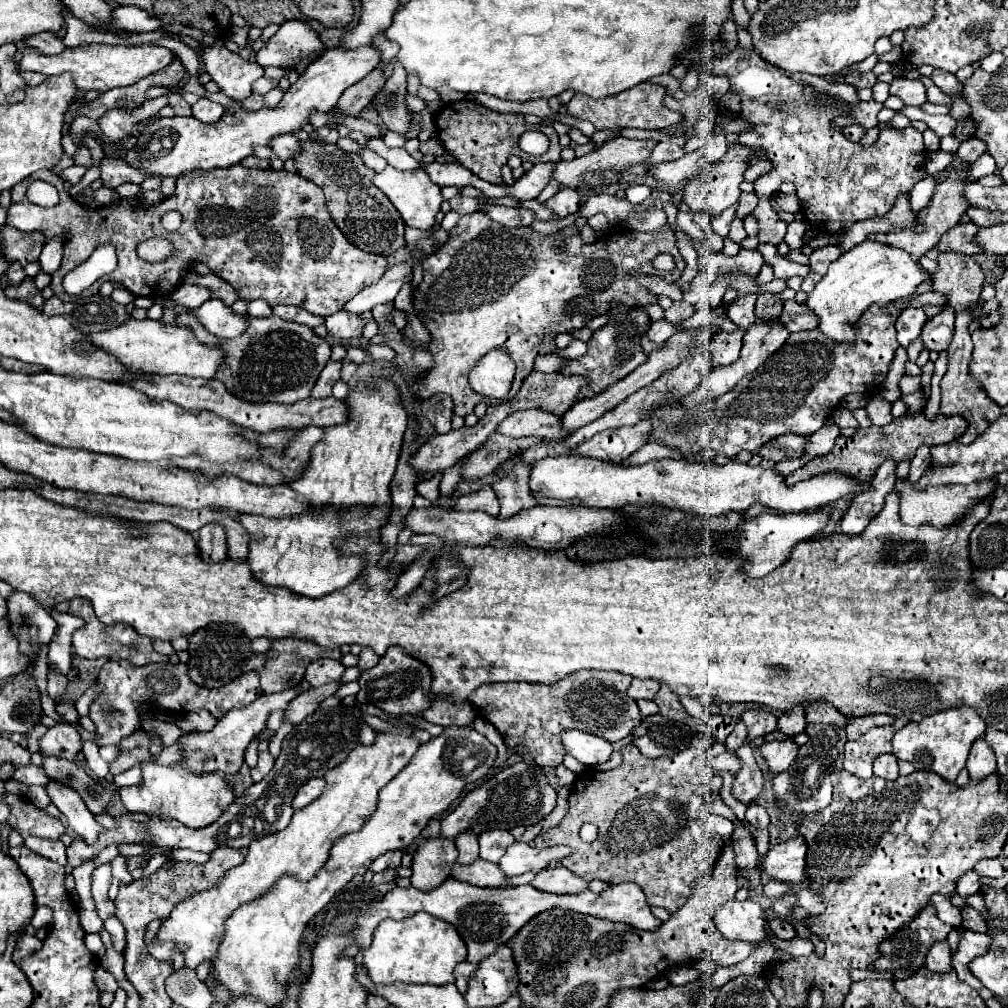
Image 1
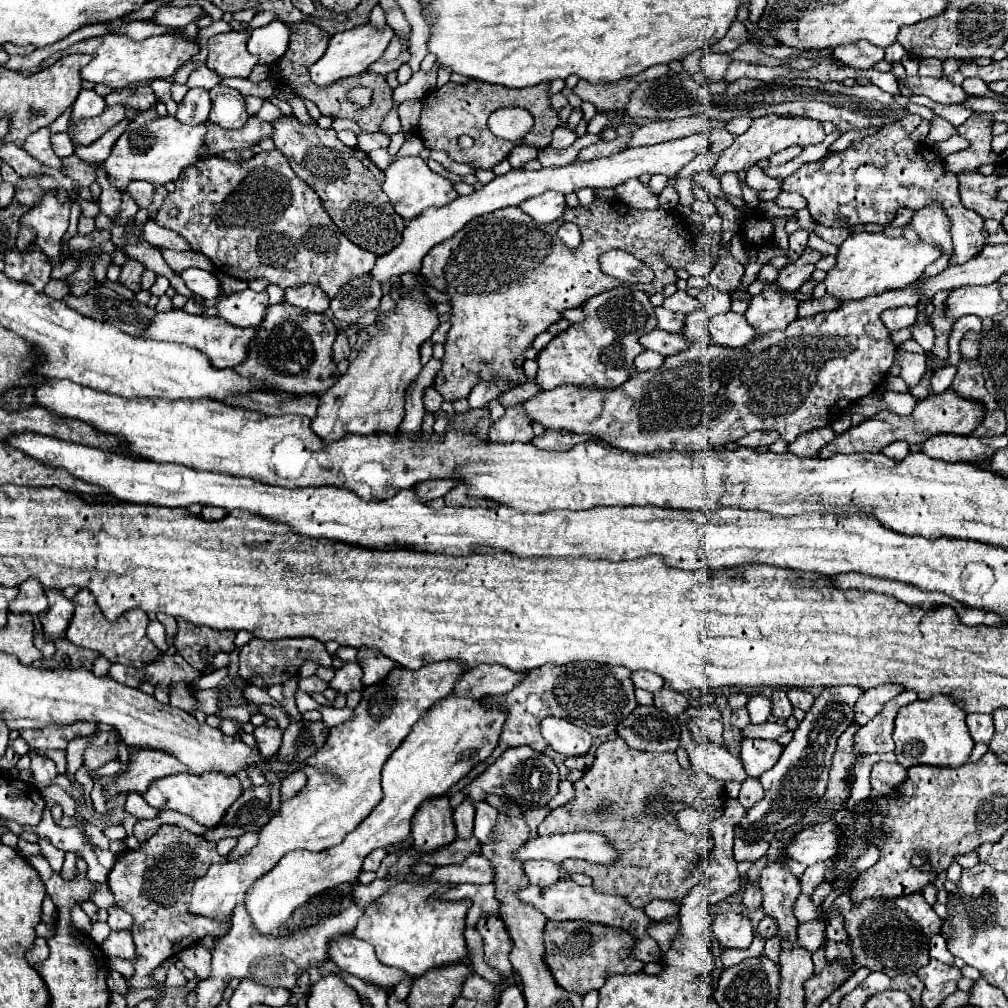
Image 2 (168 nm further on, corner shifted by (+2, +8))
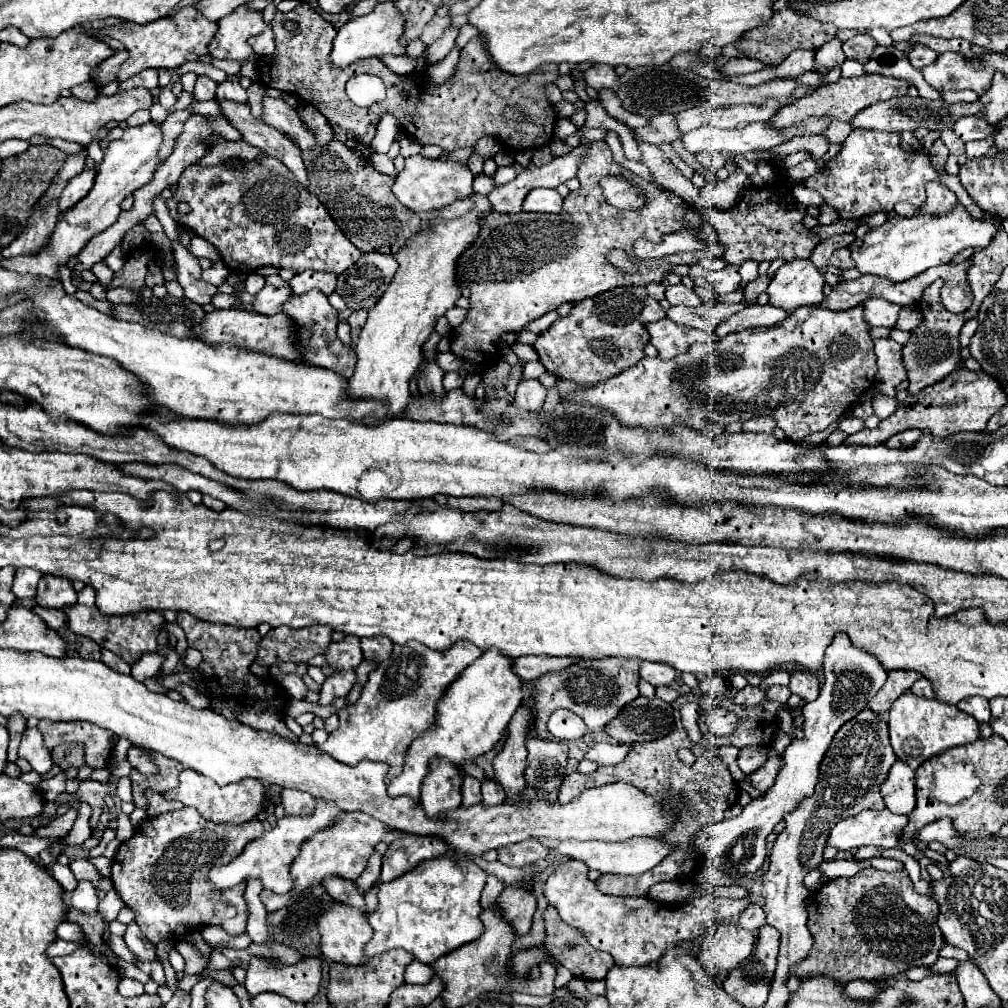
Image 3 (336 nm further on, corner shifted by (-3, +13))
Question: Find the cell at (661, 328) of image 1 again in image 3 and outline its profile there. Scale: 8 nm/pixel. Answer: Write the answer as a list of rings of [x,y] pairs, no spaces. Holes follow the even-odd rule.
[[[740,301],[740,303],[716,303],[716,305],[698,305],[698,307],[688,307],[688,305],[676,305],[670,307],[666,311],[668,319],[678,323],[678,325],[686,325],[686,327],[698,327],[698,329],[706,329],[706,331],[714,331],[726,317],[730,317],[732,313],[738,313],[740,309],[744,309],[748,303]]]

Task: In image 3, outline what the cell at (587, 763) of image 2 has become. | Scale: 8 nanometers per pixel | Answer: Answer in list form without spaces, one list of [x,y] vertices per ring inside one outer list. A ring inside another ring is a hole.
[[[601,742],[591,748],[585,758],[598,763],[598,766],[617,765],[628,754],[629,746],[627,744],[610,744]]]

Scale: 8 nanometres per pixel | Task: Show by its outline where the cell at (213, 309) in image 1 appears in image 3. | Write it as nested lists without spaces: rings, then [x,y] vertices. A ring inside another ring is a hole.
[[[264,285],[256,295],[254,295],[254,303],[252,309],[256,313],[262,315],[276,315],[282,309],[282,303],[290,297],[290,287],[272,287],[272,285]]]

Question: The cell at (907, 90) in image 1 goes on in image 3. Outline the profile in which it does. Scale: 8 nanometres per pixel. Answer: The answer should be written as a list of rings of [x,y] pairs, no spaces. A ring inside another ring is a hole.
[[[942,53],[938,55],[936,63],[922,69],[924,79],[936,91],[964,91],[970,89],[978,95],[986,93],[994,69],[974,69],[960,53]]]

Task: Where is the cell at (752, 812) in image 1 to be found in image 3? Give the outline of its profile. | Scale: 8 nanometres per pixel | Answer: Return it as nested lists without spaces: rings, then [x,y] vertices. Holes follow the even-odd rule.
[[[770,751],[770,757],[768,757],[766,765],[764,765],[762,769],[758,769],[756,773],[752,773],[752,775],[750,775],[752,785],[754,785],[758,791],[762,791],[762,793],[764,793],[764,791],[772,785],[772,781],[776,779],[778,769],[780,769],[780,755],[778,755],[776,751]]]

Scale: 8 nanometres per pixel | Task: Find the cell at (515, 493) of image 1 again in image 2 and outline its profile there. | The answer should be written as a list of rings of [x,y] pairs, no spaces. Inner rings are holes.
[[[509,406],[505,410],[505,416],[493,422],[489,430],[491,442],[531,442],[533,438],[531,430],[531,418],[525,414],[523,406]]]

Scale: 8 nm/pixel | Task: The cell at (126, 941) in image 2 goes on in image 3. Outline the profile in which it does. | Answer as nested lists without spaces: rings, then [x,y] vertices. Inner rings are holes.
[[[134,957],[136,959],[136,965],[142,969],[142,971],[146,971],[154,981],[158,981],[160,985],[166,985],[166,979],[164,979],[164,967],[162,967],[162,963],[160,961],[144,961],[144,959],[140,959],[140,957]]]

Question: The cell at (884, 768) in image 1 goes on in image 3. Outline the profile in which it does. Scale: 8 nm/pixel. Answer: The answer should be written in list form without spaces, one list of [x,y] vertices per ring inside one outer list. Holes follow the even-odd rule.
[[[896,761],[888,771],[888,777],[880,785],[880,793],[884,797],[886,807],[892,813],[908,815],[916,805],[916,787],[914,787],[914,771],[904,765],[904,761]]]

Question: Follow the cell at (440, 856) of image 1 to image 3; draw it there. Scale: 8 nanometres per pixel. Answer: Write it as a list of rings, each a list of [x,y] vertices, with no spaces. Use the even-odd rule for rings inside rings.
[[[438,759],[432,761],[428,777],[424,777],[422,785],[422,799],[420,805],[426,817],[444,821],[448,811],[460,807],[460,785],[462,785],[462,771],[454,767],[450,761]]]

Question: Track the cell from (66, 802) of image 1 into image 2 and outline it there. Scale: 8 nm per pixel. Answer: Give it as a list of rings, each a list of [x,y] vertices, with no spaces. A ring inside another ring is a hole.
[[[29,750],[29,758],[31,758],[31,774],[33,774],[39,790],[47,788],[51,784],[51,778],[57,776],[55,762],[49,760],[47,756],[39,754],[37,750]]]

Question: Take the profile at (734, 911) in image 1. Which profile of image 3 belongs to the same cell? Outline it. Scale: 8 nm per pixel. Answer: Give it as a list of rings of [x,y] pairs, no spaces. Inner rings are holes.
[[[718,923],[700,947],[700,961],[710,973],[728,973],[752,953],[754,933],[740,929],[736,923]]]

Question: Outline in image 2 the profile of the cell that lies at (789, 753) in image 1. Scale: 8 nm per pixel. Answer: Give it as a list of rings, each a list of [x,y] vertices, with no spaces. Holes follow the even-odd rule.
[[[745,738],[741,744],[741,762],[751,778],[759,778],[765,770],[769,770],[783,752],[783,746],[775,740],[753,740]]]

